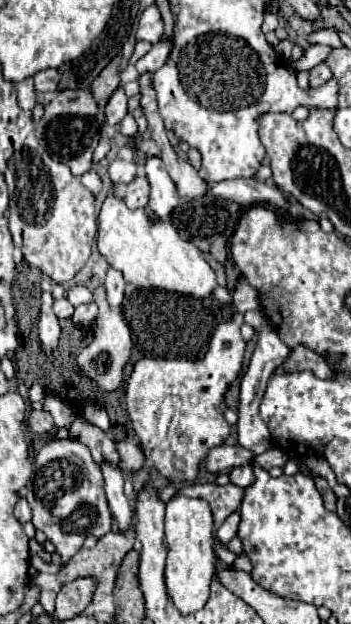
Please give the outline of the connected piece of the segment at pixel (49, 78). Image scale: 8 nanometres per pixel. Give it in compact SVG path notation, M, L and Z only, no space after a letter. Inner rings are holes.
M44 69L44 71L38 71L38 73L34 75L34 87L36 87L36 91L40 91L40 93L56 91L56 89L58 89L58 81L60 81L58 69Z

